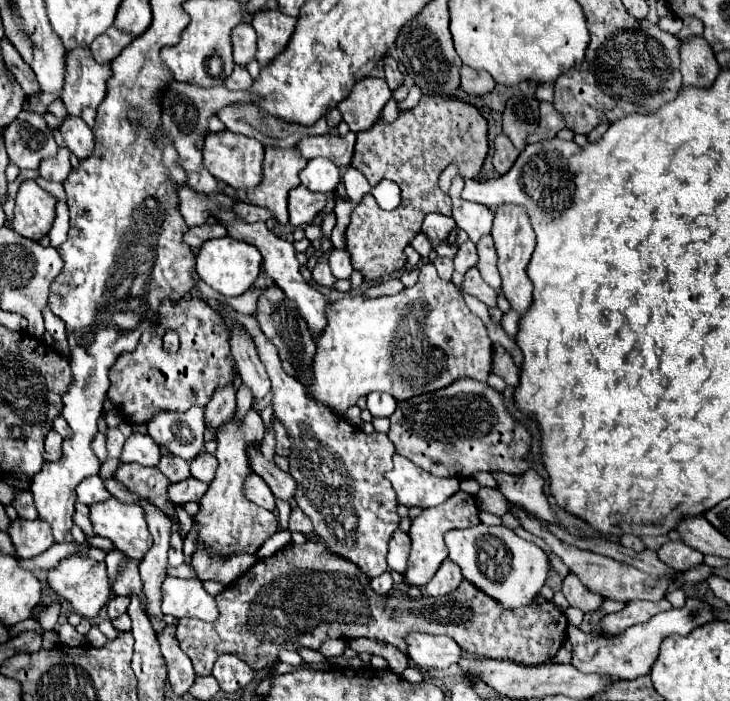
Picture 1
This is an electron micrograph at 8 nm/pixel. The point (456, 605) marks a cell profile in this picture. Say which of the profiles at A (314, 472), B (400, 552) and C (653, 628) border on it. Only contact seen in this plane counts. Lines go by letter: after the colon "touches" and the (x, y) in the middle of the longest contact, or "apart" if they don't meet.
A: touches (345, 559)
B: apart
C: touches (565, 632)

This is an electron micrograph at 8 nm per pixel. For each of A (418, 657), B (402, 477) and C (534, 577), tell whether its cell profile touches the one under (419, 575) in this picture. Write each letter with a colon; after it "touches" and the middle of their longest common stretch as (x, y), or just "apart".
A: apart
B: touches (443, 502)
C: touches (454, 528)

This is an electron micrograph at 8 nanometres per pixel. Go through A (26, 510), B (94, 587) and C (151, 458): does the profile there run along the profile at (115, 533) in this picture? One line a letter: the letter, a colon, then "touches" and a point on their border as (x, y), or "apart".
A: apart
B: apart
C: apart

